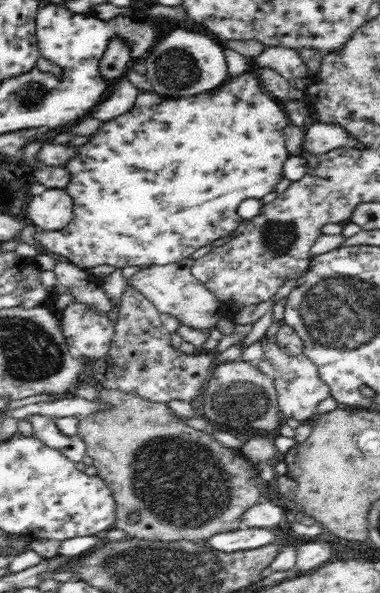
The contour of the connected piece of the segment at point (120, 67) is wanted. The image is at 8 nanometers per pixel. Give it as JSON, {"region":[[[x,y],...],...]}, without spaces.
{"region":[[[119,34],[112,35],[101,54],[101,59],[98,59],[101,79],[116,80],[125,76],[133,62],[131,53],[133,53],[131,44],[121,39]]]}

